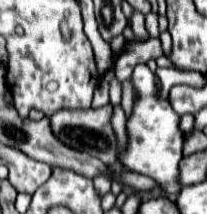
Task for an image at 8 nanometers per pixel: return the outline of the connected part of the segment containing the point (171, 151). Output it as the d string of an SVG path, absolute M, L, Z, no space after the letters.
M136 65L131 76L134 91L141 100L134 102L133 112L126 119L126 131L128 131L128 145L126 151L118 151L118 163L122 163L128 171L148 175L156 179L162 189L170 195L176 195L180 191L180 185L176 183L178 177L178 163L182 159L182 145L184 135L180 131L180 115L172 109L168 100L155 100L158 95L156 77L148 69L148 65Z

